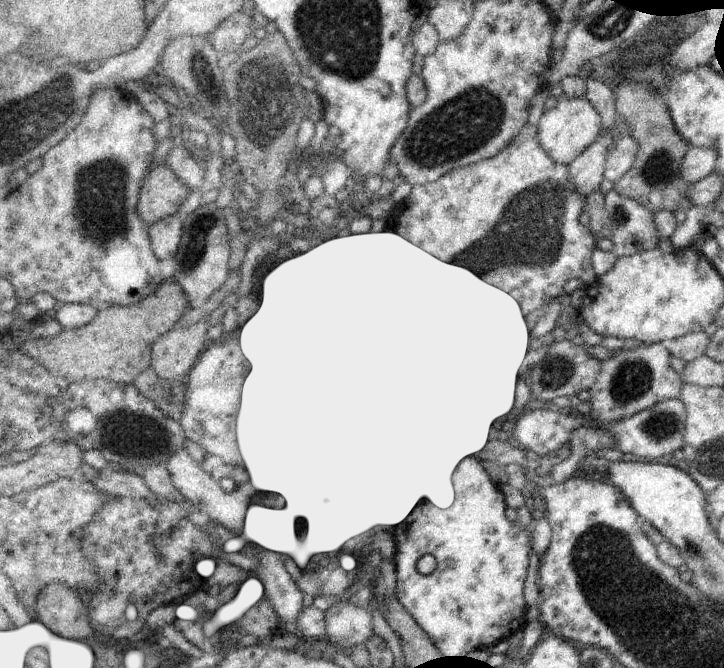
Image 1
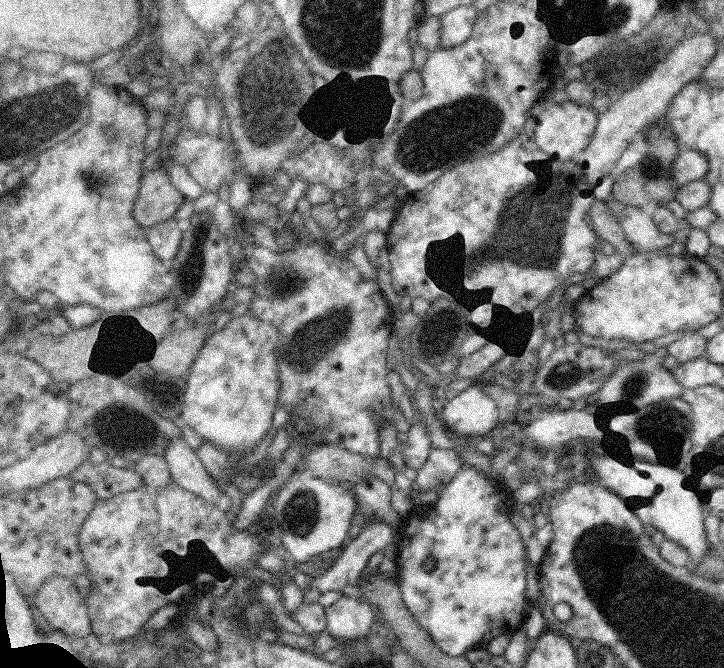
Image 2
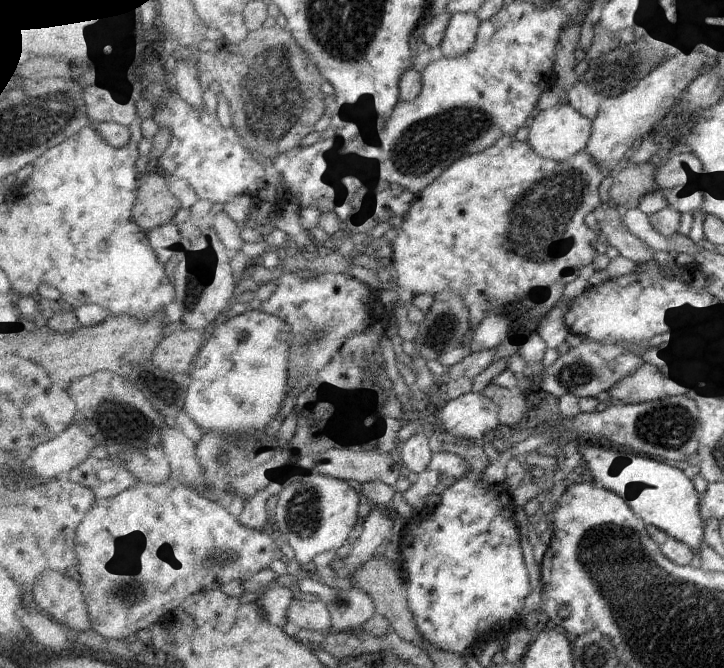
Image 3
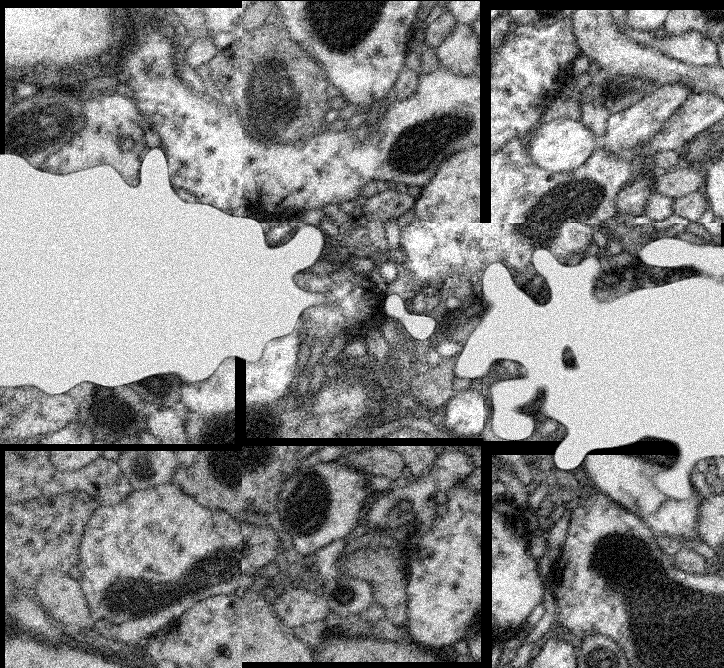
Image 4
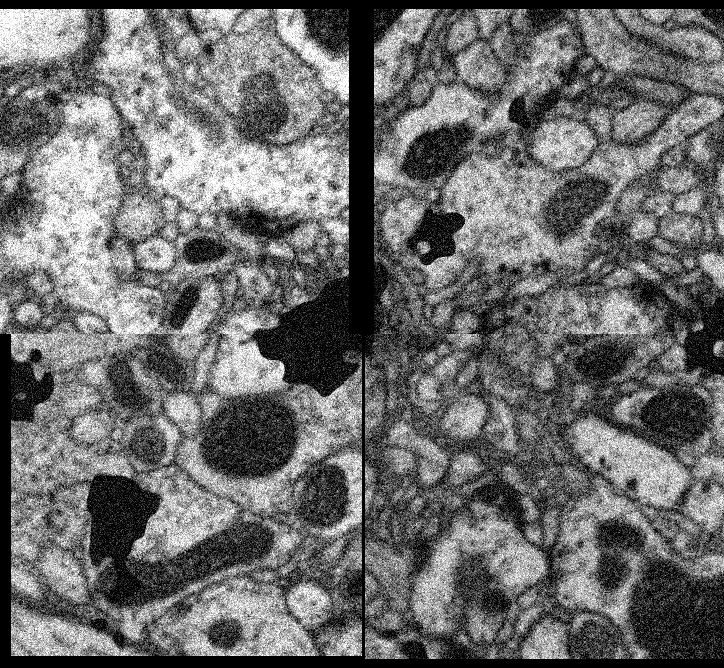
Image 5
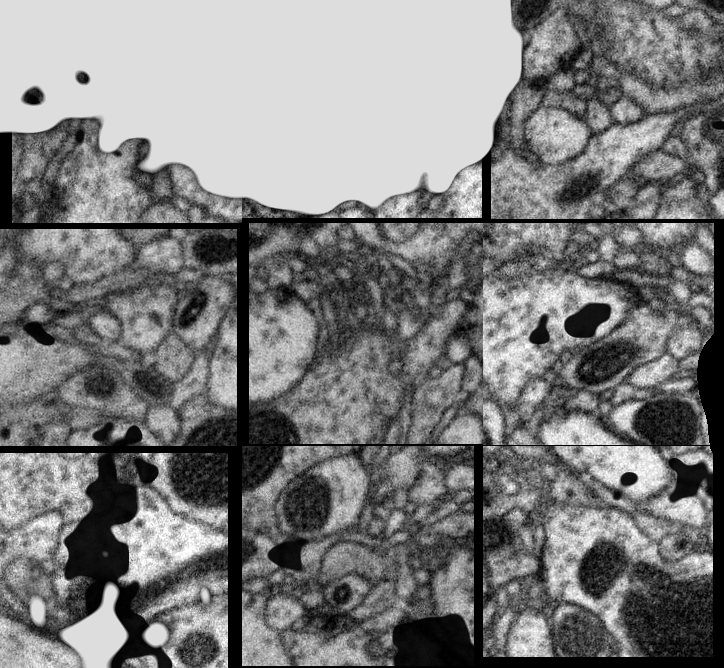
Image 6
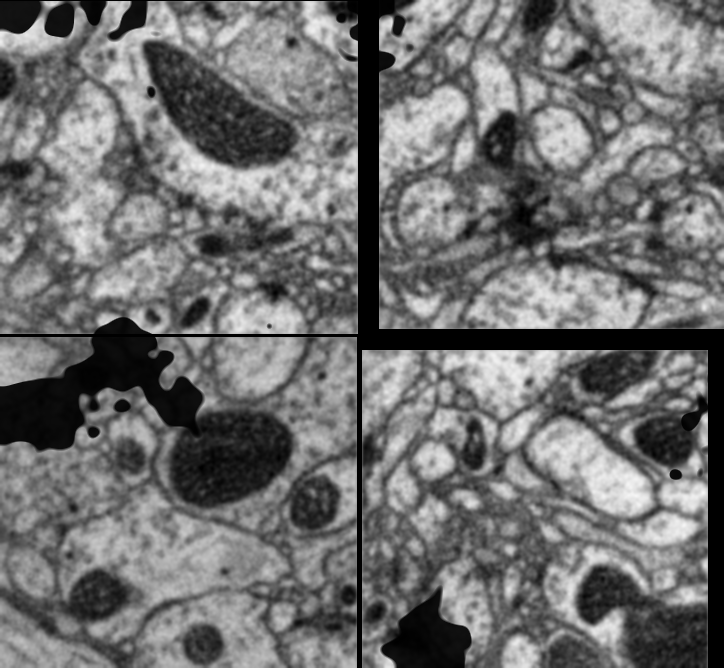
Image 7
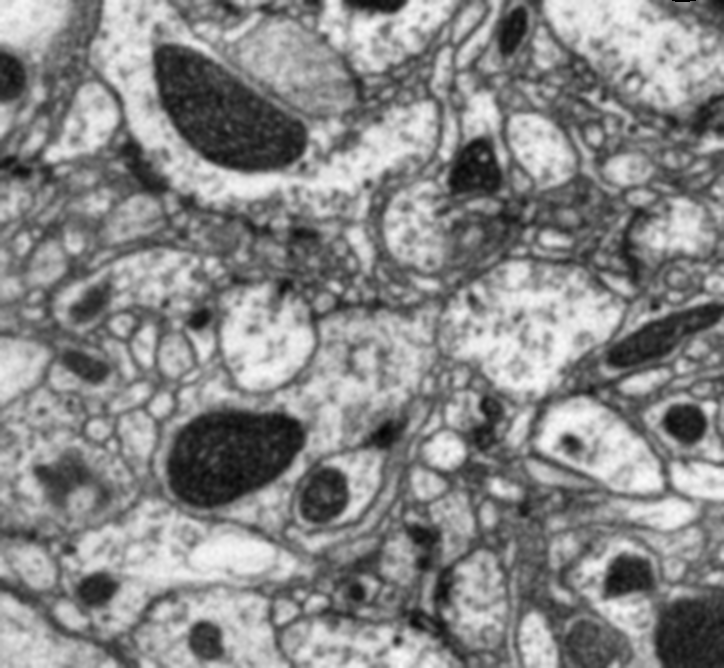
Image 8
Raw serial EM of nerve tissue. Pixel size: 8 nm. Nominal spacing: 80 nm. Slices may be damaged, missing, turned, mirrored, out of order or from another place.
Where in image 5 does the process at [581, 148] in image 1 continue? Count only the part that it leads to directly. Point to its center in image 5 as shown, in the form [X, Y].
[560, 145]

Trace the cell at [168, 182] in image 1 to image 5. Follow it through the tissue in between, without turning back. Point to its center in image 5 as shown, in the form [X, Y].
[139, 219]

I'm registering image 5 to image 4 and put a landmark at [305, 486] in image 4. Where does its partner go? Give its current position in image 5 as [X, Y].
[318, 479]

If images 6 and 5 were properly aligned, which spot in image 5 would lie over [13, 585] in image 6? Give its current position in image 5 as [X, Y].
[38, 565]

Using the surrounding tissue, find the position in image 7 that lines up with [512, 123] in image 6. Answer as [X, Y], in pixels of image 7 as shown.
[521, 122]

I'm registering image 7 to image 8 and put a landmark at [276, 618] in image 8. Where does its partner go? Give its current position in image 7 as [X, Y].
[270, 620]

